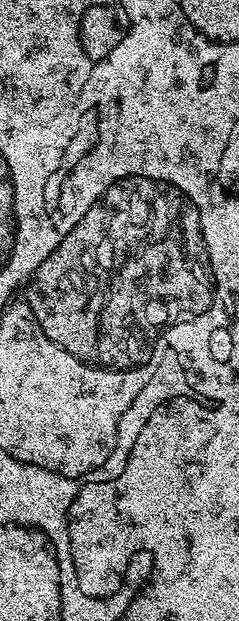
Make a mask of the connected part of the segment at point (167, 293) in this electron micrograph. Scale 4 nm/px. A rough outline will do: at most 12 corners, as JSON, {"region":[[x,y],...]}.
{"region":[[128,170],[16,282],[76,366],[140,374],[220,298],[200,202]]}

